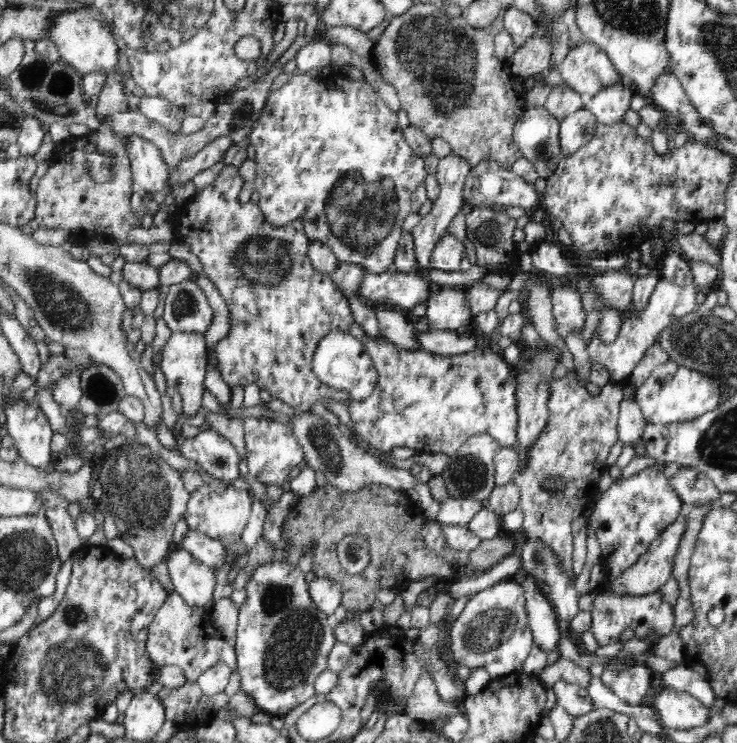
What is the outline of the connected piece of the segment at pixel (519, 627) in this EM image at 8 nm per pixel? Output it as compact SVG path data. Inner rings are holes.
M513 580L512 582L498 582L478 594L470 596L466 608L458 616L458 620L452 622L450 630L450 650L456 663L470 666L471 670L484 666L484 669L494 678L514 674L523 668L524 662L534 646L532 630L528 625L524 592L524 588Z

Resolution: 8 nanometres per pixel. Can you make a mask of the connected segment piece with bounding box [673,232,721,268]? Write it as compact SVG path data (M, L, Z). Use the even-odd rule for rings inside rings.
M697 233L684 234L684 236L673 237L680 254L686 260L708 262L713 266L719 268L721 262L721 255L719 247L714 247L708 244L705 236Z

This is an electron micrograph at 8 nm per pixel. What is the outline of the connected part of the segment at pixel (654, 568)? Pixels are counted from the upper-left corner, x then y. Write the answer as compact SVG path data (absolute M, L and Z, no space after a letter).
M683 510L678 518L660 533L659 538L648 546L648 550L628 570L622 572L619 578L611 582L611 592L617 596L636 596L638 598L638 596L646 596L646 594L661 590L666 581L674 578L674 573L672 573L674 556L678 554L684 530L686 530L686 511Z

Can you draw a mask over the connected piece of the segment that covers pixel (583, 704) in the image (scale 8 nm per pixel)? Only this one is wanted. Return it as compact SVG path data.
M556 682L553 686L557 703L566 709L573 719L588 715L595 708L586 688L578 688L569 682Z

